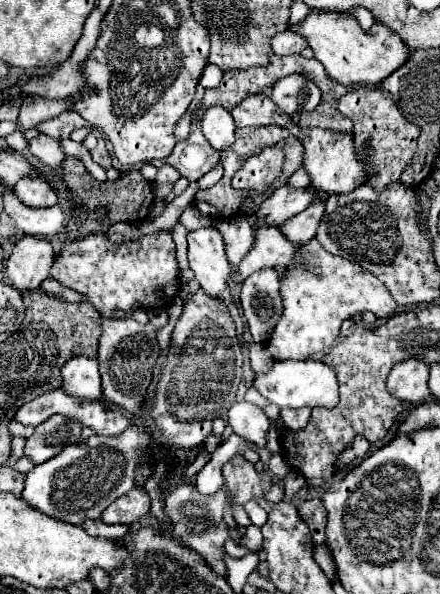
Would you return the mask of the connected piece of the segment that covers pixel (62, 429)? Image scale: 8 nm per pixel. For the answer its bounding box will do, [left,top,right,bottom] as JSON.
[23,415,81,465]

